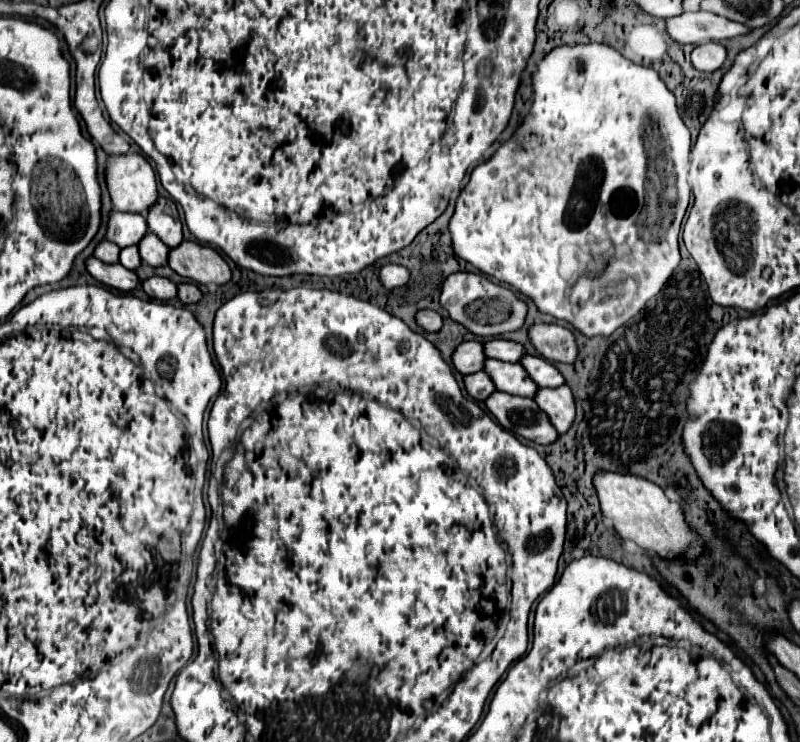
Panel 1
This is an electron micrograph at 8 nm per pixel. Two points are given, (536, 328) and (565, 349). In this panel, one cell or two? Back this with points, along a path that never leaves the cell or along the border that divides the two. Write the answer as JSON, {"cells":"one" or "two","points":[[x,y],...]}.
{"cells":"one","points":[[552,338]]}

